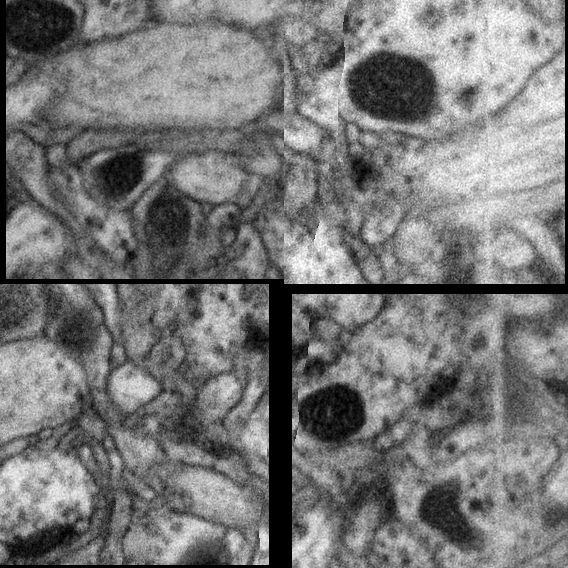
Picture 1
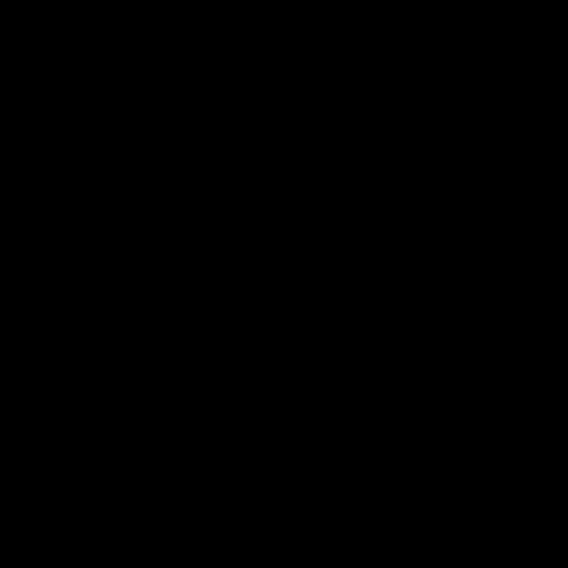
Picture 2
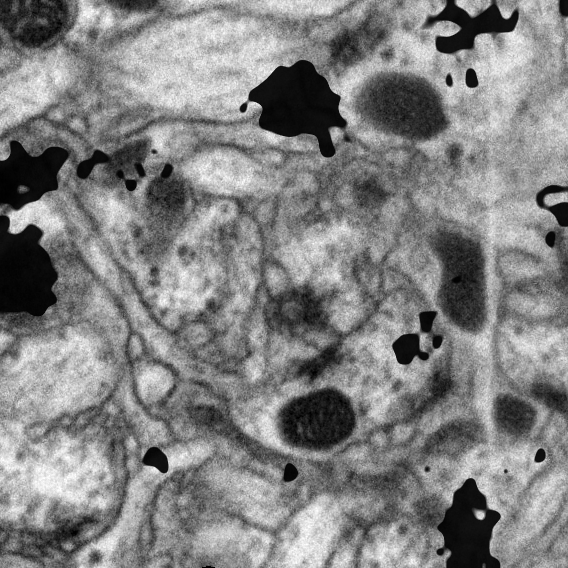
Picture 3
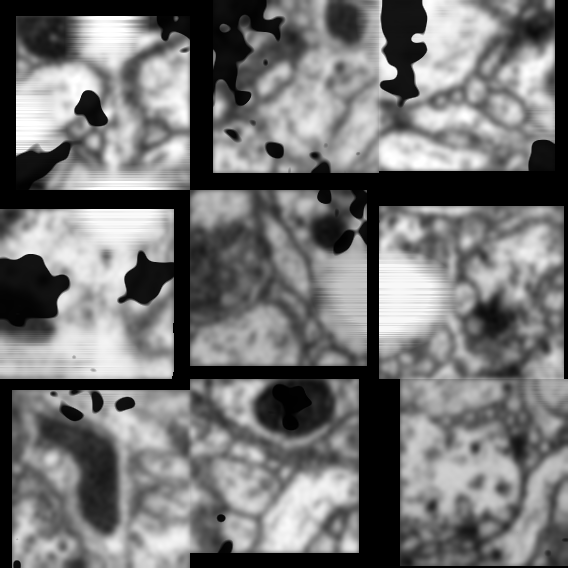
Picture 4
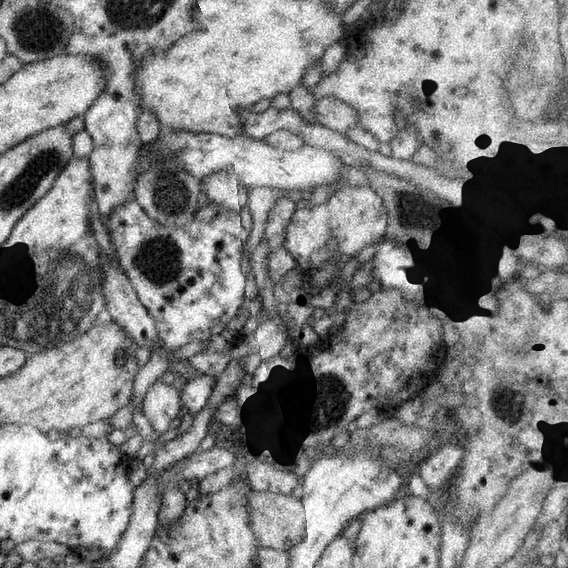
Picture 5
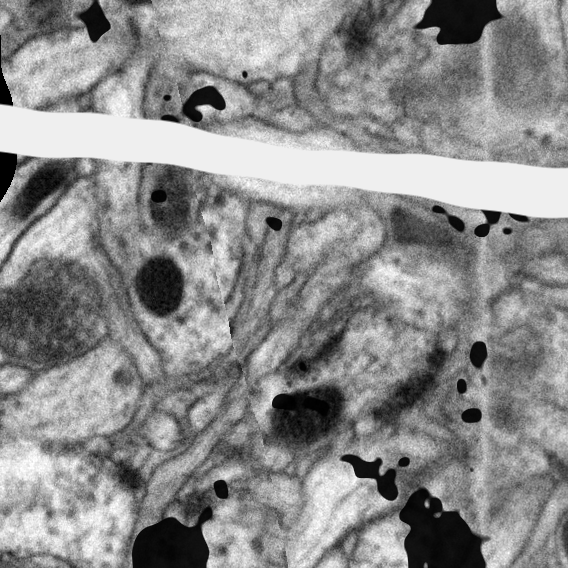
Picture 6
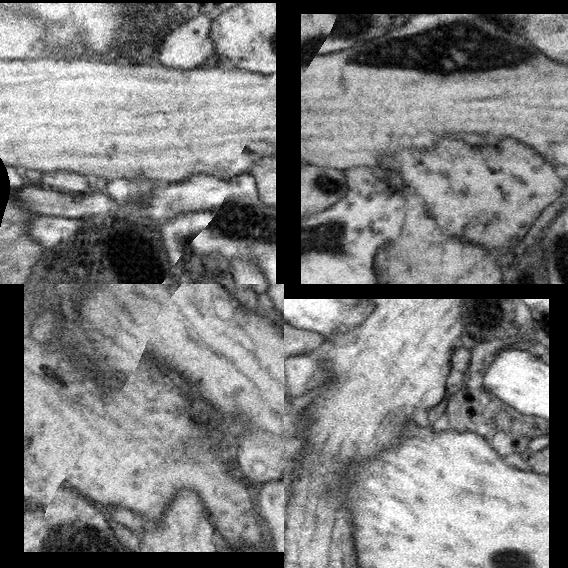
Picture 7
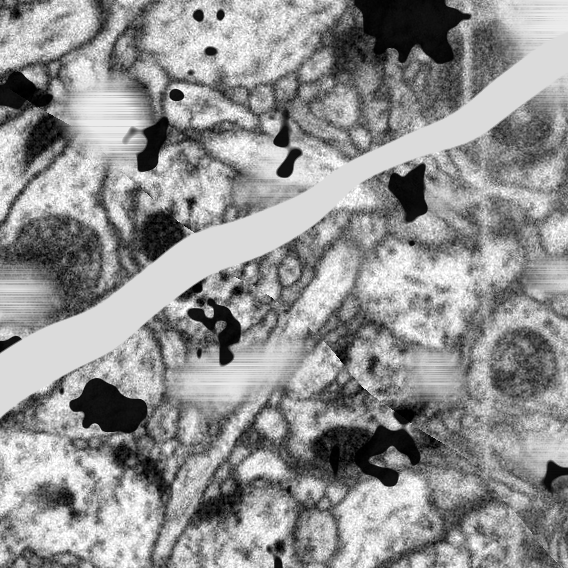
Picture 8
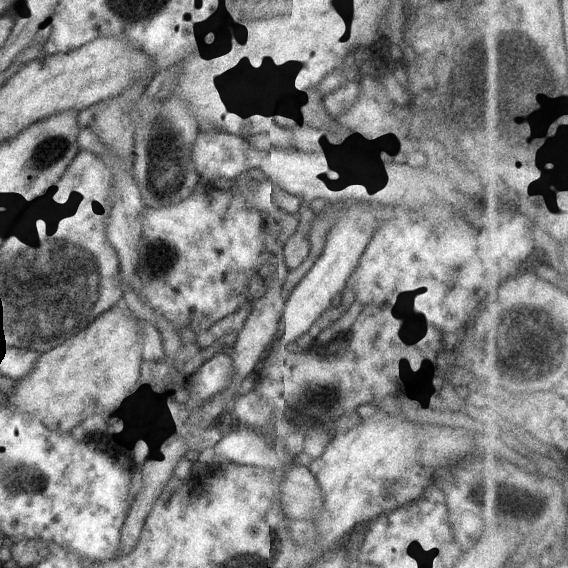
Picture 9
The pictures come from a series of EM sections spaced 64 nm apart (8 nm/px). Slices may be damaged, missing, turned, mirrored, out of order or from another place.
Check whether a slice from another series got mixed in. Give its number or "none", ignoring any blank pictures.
7

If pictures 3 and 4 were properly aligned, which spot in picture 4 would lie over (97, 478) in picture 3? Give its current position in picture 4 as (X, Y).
(497, 476)

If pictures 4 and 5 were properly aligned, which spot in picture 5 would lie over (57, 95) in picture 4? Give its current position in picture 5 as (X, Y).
(46, 95)

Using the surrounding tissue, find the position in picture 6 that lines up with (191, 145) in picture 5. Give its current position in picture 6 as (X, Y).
(184, 85)

